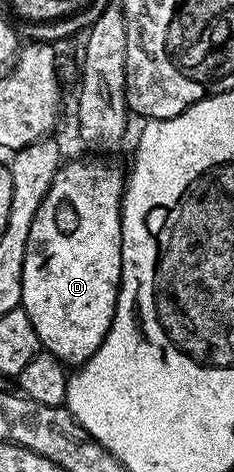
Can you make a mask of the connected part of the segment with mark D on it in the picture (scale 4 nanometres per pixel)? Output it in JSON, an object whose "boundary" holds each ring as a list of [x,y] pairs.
{"boundary":[[[71,161],[64,164],[57,171],[41,207],[37,207],[37,215],[33,219],[33,227],[29,227],[29,243],[23,264],[23,278],[21,279],[22,309],[33,322],[33,331],[37,331],[39,344],[46,352],[58,357],[67,367],[78,367],[92,357],[101,347],[105,335],[111,330],[111,320],[115,314],[115,304],[119,298],[119,282],[123,280],[123,260],[121,259],[121,219],[123,218],[123,190],[125,188],[124,174],[102,165],[99,161]]]}

